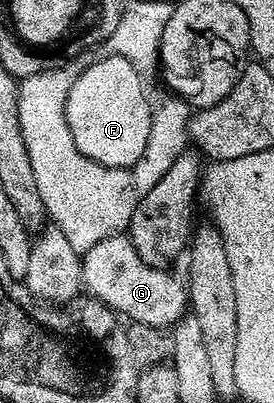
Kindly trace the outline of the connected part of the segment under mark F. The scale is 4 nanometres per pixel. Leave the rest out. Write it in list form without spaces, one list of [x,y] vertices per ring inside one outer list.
[[[106,55],[92,61],[76,78],[66,100],[65,114],[73,143],[101,166],[133,166],[147,146],[151,130],[151,102],[143,90],[138,67],[125,57]]]

